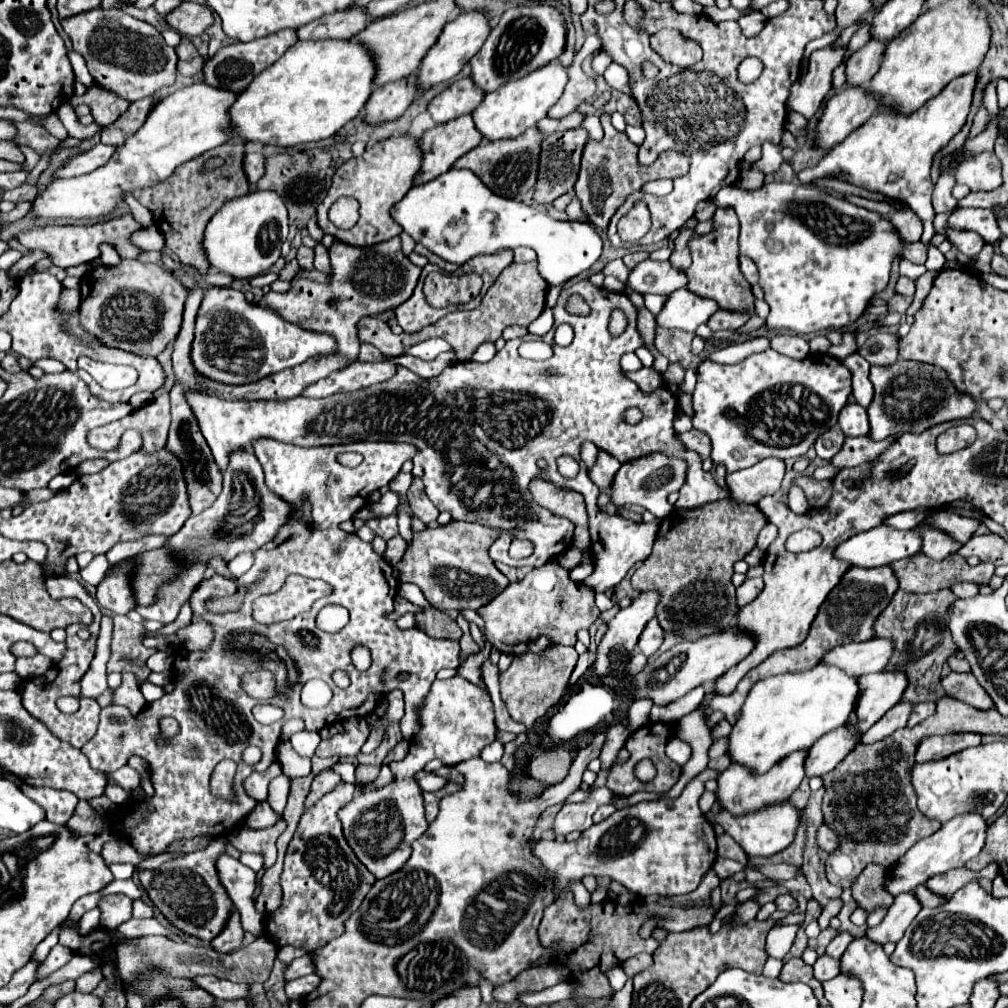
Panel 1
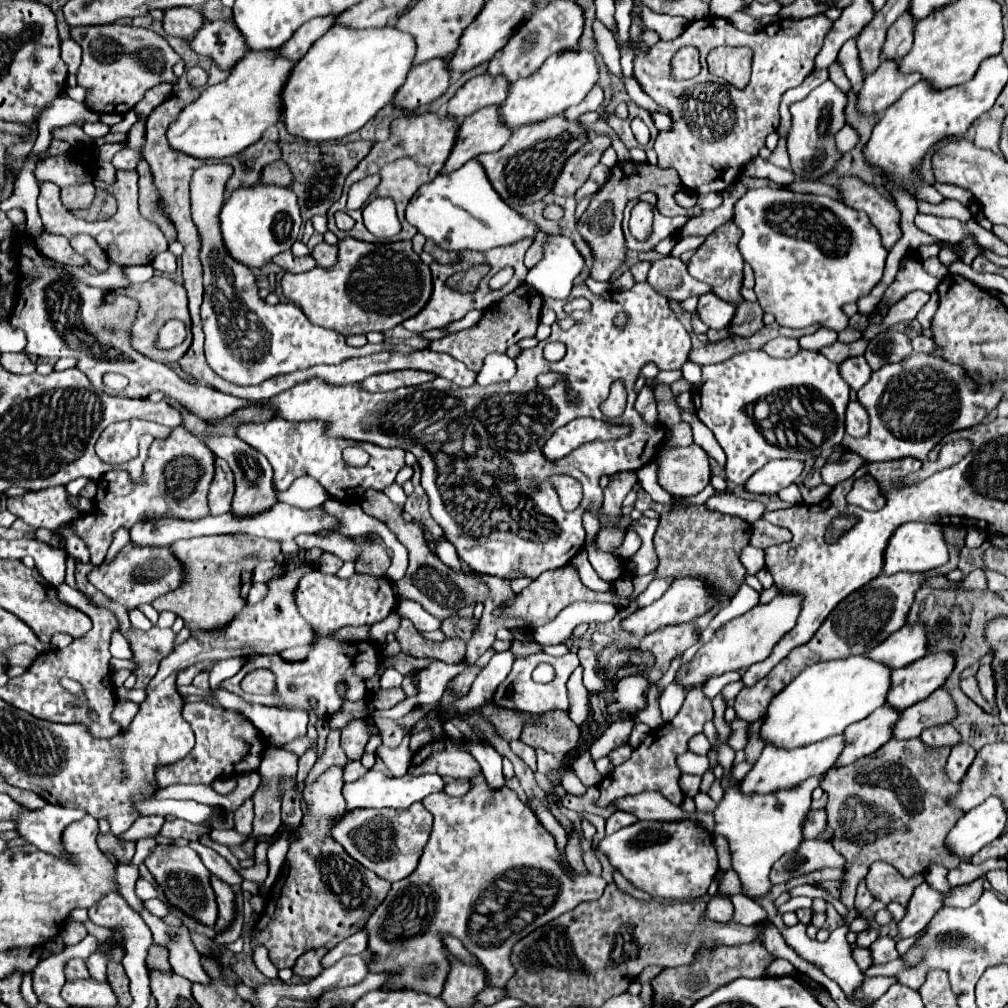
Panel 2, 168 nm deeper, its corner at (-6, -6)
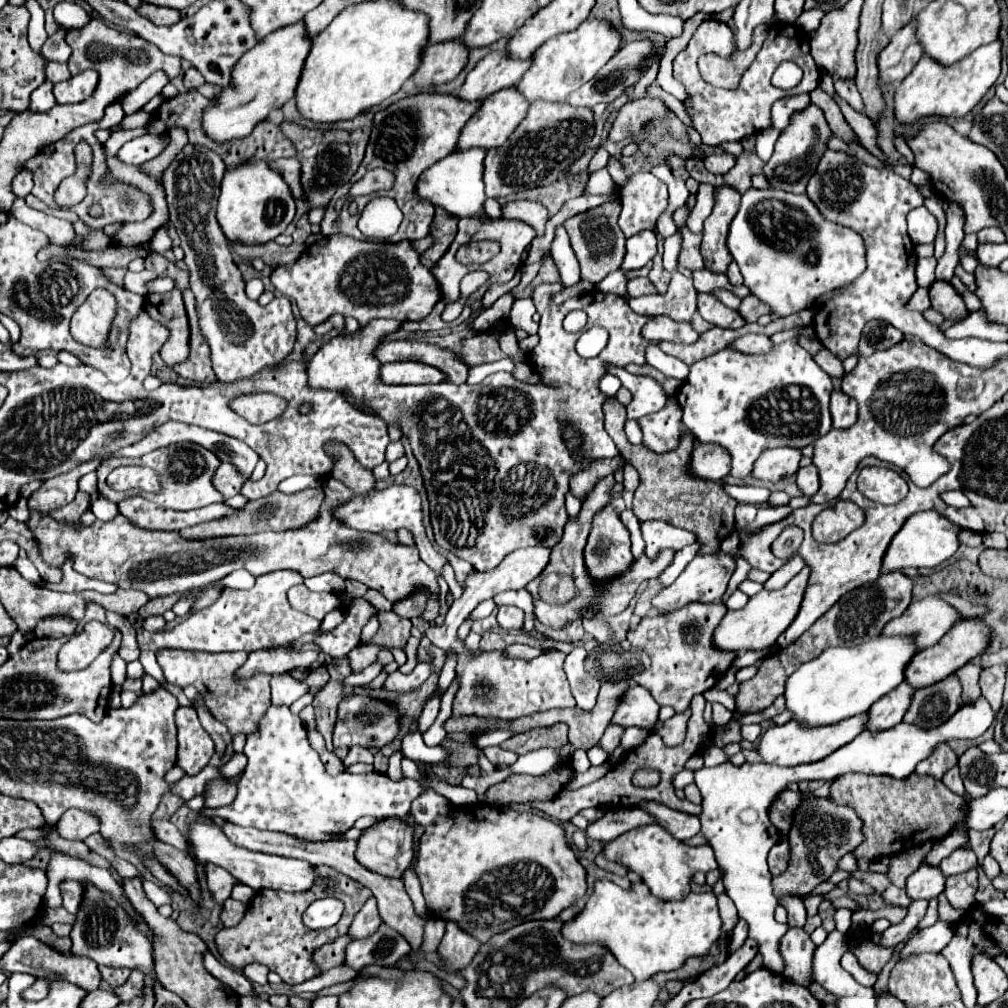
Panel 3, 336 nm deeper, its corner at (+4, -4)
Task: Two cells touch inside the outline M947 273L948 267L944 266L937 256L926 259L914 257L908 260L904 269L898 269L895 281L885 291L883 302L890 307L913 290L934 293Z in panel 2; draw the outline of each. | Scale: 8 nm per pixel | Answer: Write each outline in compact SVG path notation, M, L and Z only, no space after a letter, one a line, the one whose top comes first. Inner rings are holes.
M937 256L922 259L921 264L928 274L936 276L938 279L944 278L944 276L947 276L947 273L949 273L948 267L944 266Z
M914 257L912 260L908 260L904 269L898 269L895 281L885 291L884 303L890 307L894 302L899 301L905 294L913 290L922 290L922 292L928 293L936 292L941 279L928 274L921 262L922 259Z

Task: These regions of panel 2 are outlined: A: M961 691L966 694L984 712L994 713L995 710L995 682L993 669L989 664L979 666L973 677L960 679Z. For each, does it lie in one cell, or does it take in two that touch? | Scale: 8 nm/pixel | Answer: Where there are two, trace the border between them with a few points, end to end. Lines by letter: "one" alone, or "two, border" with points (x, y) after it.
A: two, border (973, 677), (980, 693), (994, 706)

